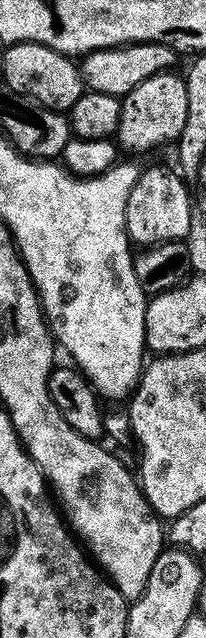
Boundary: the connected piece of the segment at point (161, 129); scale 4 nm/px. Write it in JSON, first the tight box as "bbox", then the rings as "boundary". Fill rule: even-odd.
{"bbox":[115,70,186,152],"boundary":[[[169,70],[159,72],[134,86],[120,101],[120,121],[115,139],[125,152],[152,152],[163,144],[171,145],[186,126],[186,86],[184,76]]]}

